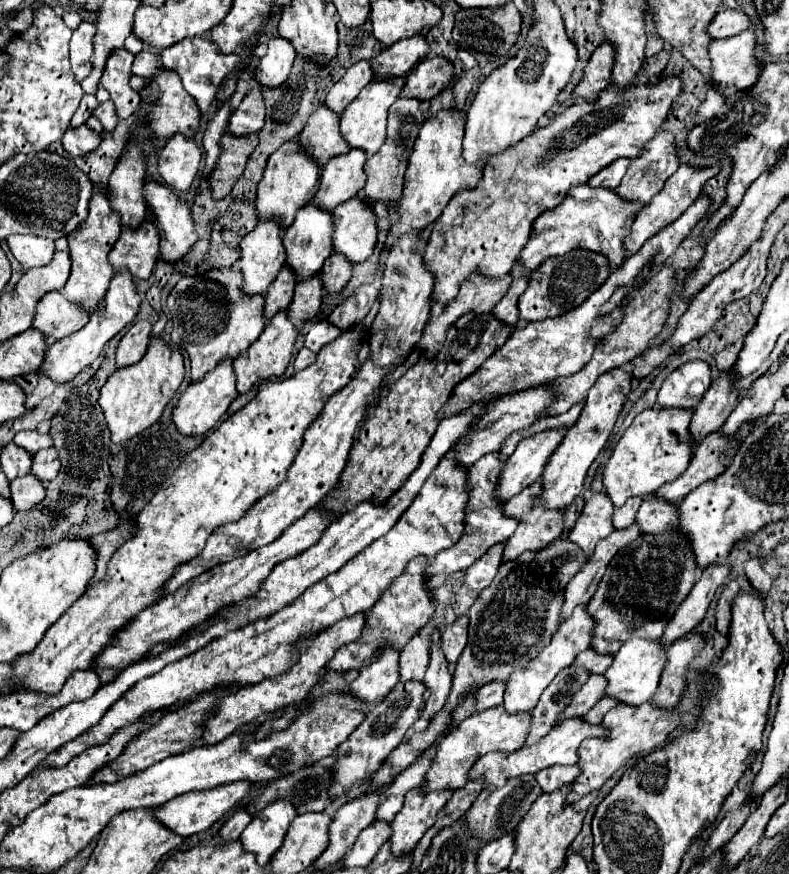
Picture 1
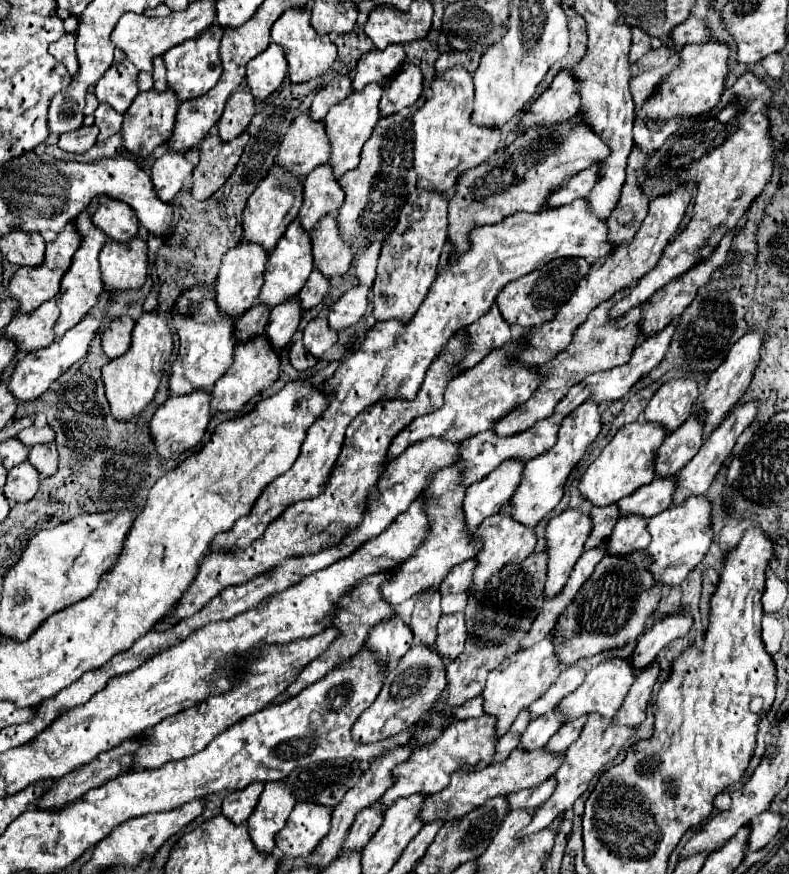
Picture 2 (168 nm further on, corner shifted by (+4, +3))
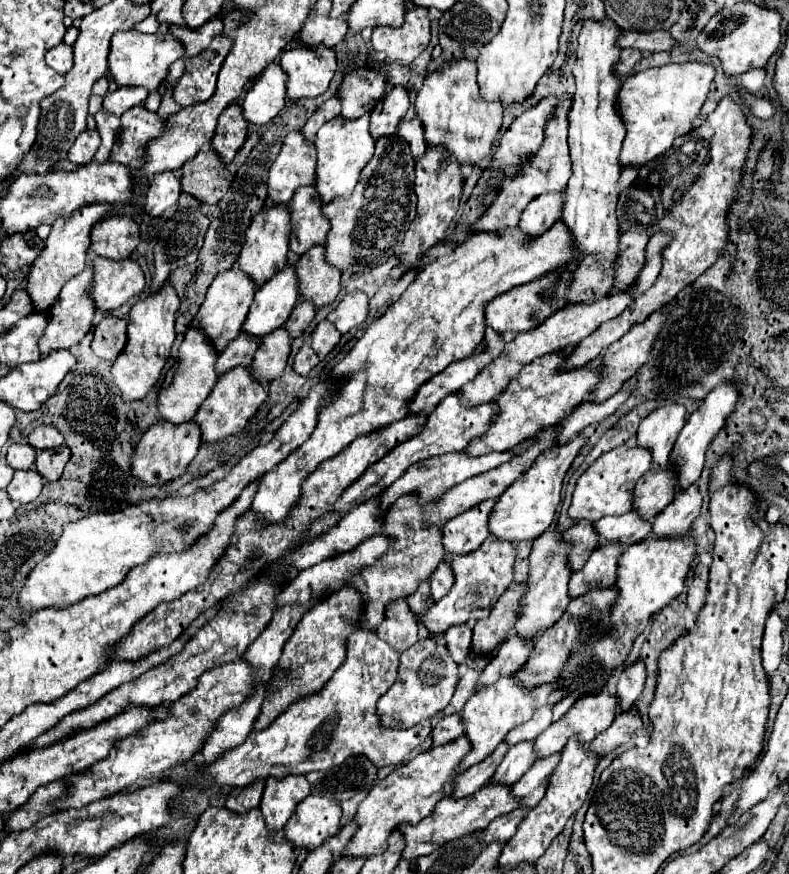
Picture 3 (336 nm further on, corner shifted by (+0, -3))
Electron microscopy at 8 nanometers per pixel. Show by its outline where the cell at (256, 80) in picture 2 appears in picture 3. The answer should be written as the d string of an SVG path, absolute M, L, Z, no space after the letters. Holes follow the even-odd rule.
M271 62L253 86L247 90L243 100L243 116L249 124L269 124L285 106L285 76L277 62Z

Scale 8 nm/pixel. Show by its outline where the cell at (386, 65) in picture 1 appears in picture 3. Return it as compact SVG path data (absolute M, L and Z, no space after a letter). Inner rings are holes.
M355 68L353 72L347 72L337 92L337 98L341 100L341 116L345 120L357 120L359 116L369 114L383 98L385 88L385 78L373 68Z

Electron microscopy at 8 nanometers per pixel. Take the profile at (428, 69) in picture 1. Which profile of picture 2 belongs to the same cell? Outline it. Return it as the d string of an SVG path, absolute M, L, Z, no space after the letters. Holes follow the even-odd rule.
M405 62L385 86L383 98L379 102L381 116L395 114L407 106L413 106L421 94L423 94L423 72L419 66Z

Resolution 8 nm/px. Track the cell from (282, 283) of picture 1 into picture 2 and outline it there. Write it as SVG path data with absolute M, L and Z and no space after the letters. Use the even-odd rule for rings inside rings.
M255 304L237 320L235 336L239 340L247 340L247 338L253 338L255 334L263 334L269 322L269 312L271 308L267 308L265 304Z

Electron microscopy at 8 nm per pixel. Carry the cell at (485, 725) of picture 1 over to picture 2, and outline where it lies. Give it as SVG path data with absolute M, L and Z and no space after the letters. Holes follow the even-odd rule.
M473 698L471 702L459 706L459 710L455 710L455 722L451 722L447 726L447 730L443 730L443 734L427 744L421 746L409 762L399 764L395 768L395 784L383 794L381 802L385 806L391 806L391 802L395 802L397 798L403 796L411 796L411 794L435 794L441 792L449 782L449 774L463 768L463 770L481 770L485 766L489 766L495 758L495 744L497 744L497 718L491 714L485 714L483 710L483 698ZM481 716L481 718L475 718ZM469 718L469 720L465 720Z

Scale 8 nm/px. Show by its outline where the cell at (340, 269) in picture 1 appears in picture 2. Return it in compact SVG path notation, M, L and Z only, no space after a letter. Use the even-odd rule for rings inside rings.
M313 270L311 278L303 286L303 290L299 292L301 306L307 308L307 310L313 308L313 306L317 306L319 302L323 302L323 298L329 292L329 288L331 288L331 280L327 276L323 276L319 270Z

